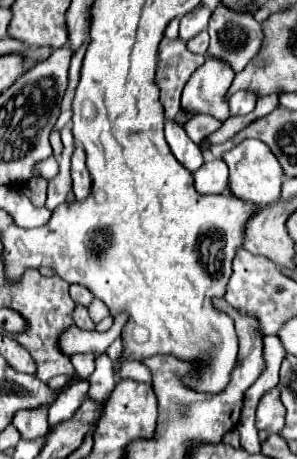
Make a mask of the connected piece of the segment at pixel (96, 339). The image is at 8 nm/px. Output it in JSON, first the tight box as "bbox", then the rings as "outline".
{"bbox":[58,314,126,356],"outline":[[[118,314],[108,332],[96,332],[96,330],[88,332],[88,330],[80,330],[78,326],[70,326],[70,330],[60,334],[58,346],[60,350],[64,350],[66,356],[75,352],[102,354],[120,336],[124,324],[126,324],[126,314]]]}

